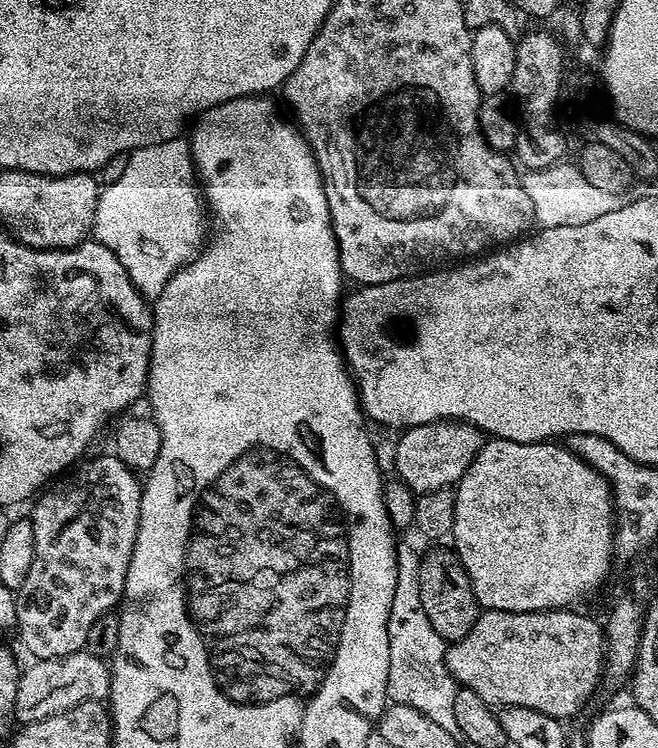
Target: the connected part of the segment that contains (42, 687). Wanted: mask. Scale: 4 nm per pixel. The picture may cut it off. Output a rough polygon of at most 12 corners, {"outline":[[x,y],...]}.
{"outline":[[89,650],[20,673],[16,716],[104,702],[112,674]]}

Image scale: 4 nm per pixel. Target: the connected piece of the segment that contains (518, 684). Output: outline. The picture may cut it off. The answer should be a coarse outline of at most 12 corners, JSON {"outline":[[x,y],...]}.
{"outline":[[484,610],[446,666],[493,706],[576,716],[605,629],[576,610]]}

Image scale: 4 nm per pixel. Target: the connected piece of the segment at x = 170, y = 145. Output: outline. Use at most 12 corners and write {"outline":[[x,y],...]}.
{"outline":[[180,138],[127,153],[94,236],[141,295],[205,243]]}

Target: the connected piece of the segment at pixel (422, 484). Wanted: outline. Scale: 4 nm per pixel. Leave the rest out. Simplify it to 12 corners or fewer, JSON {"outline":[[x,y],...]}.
{"outline":[[431,420],[397,439],[395,475],[417,494],[452,488],[485,433]]}

